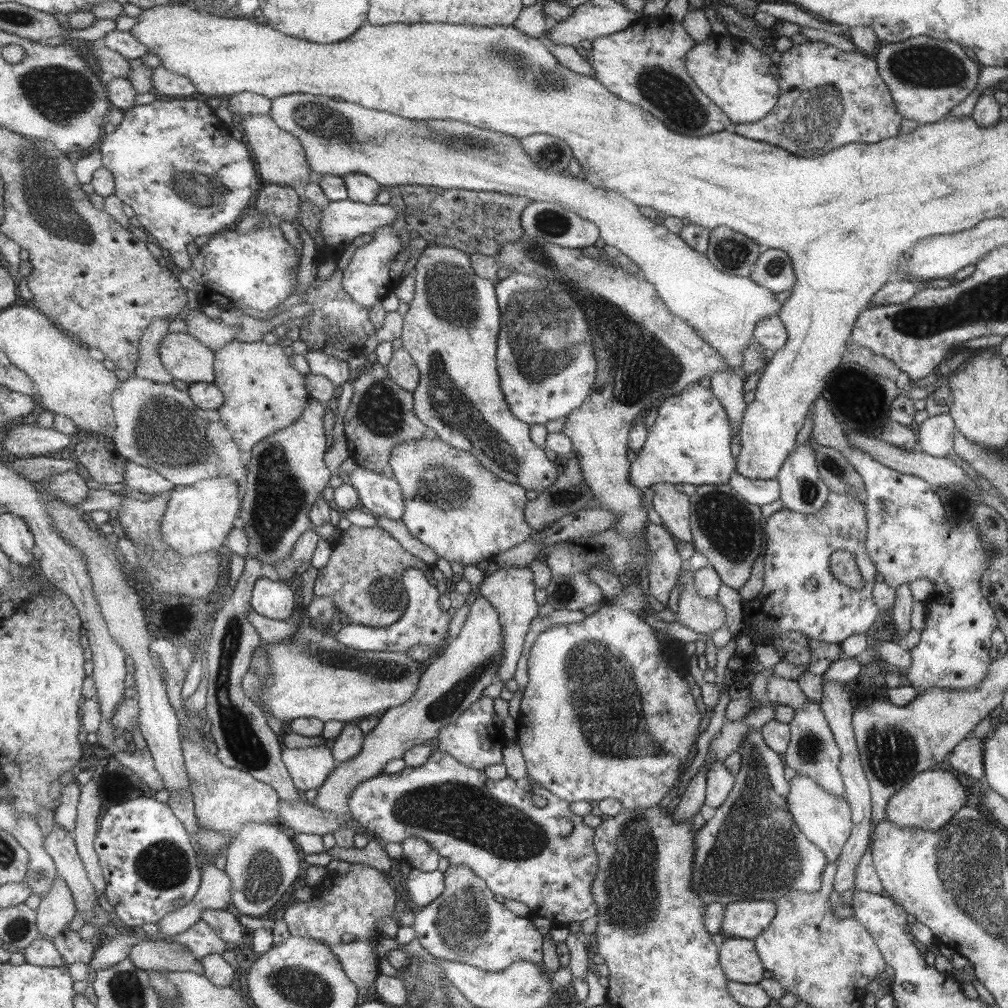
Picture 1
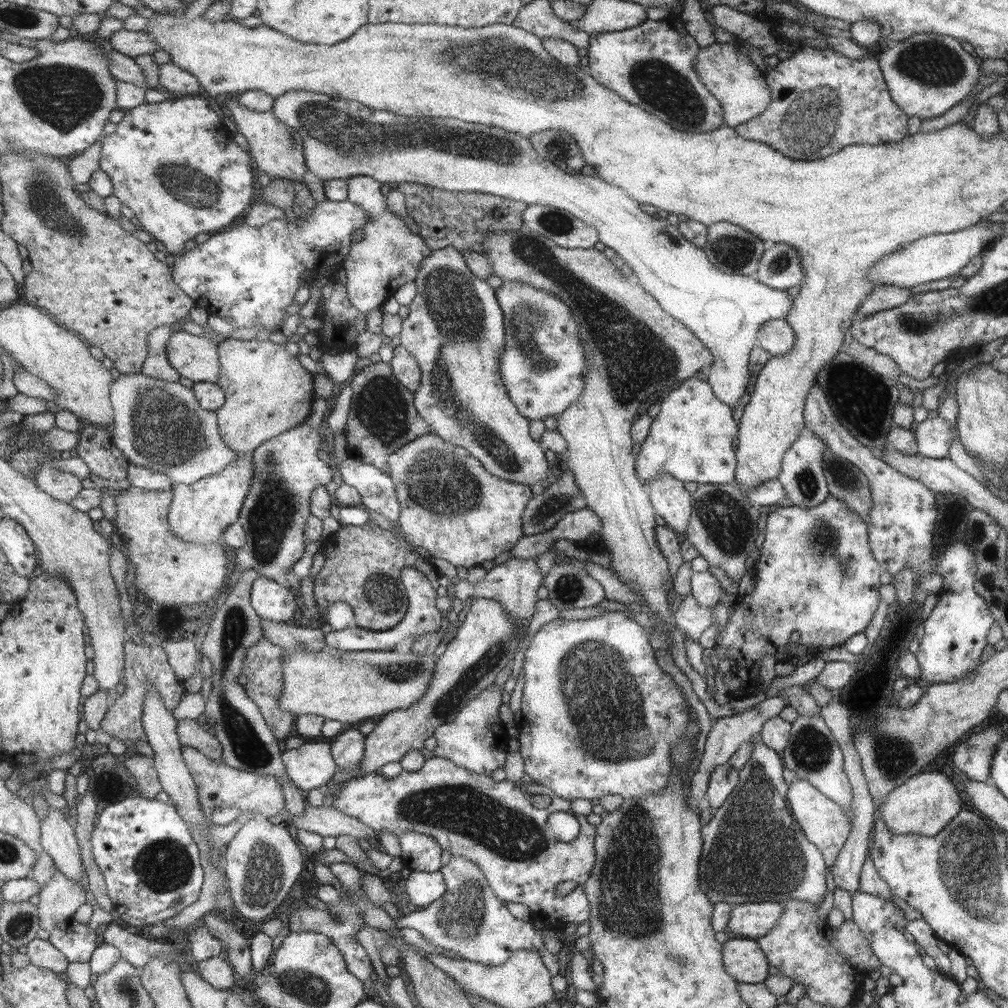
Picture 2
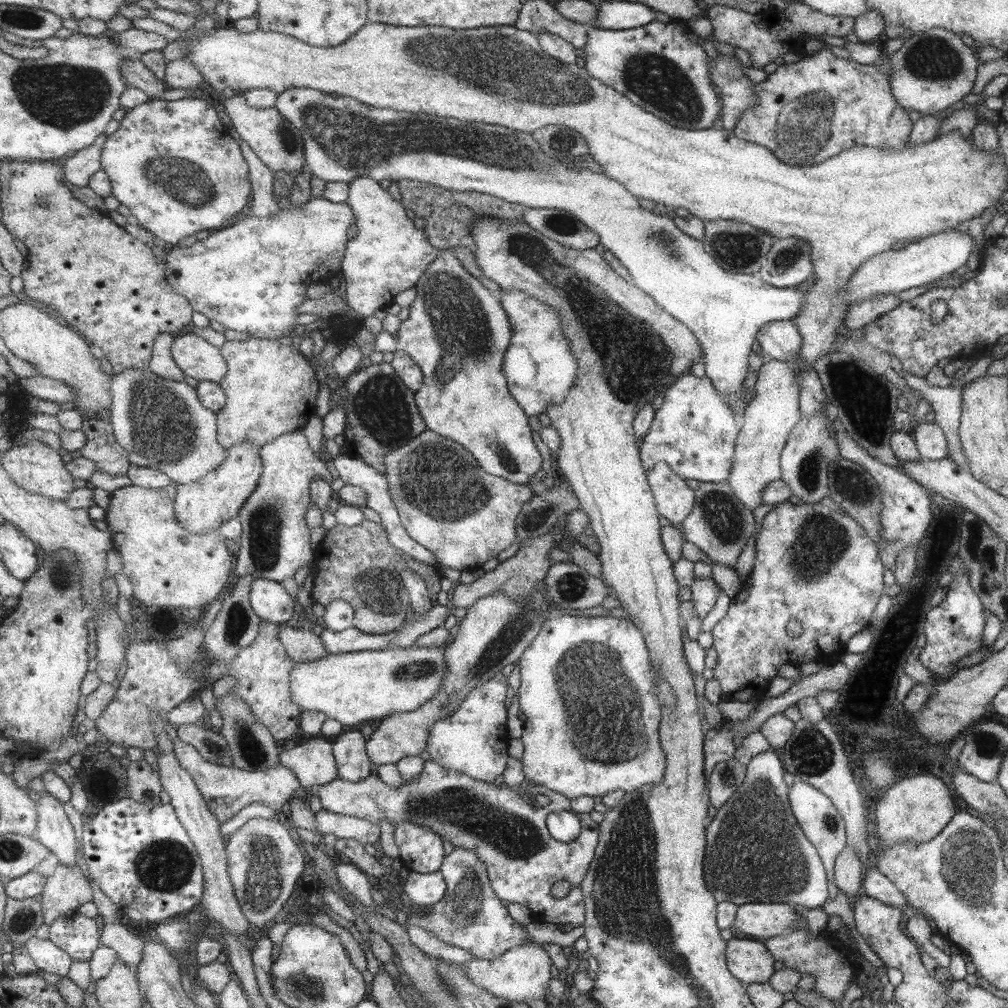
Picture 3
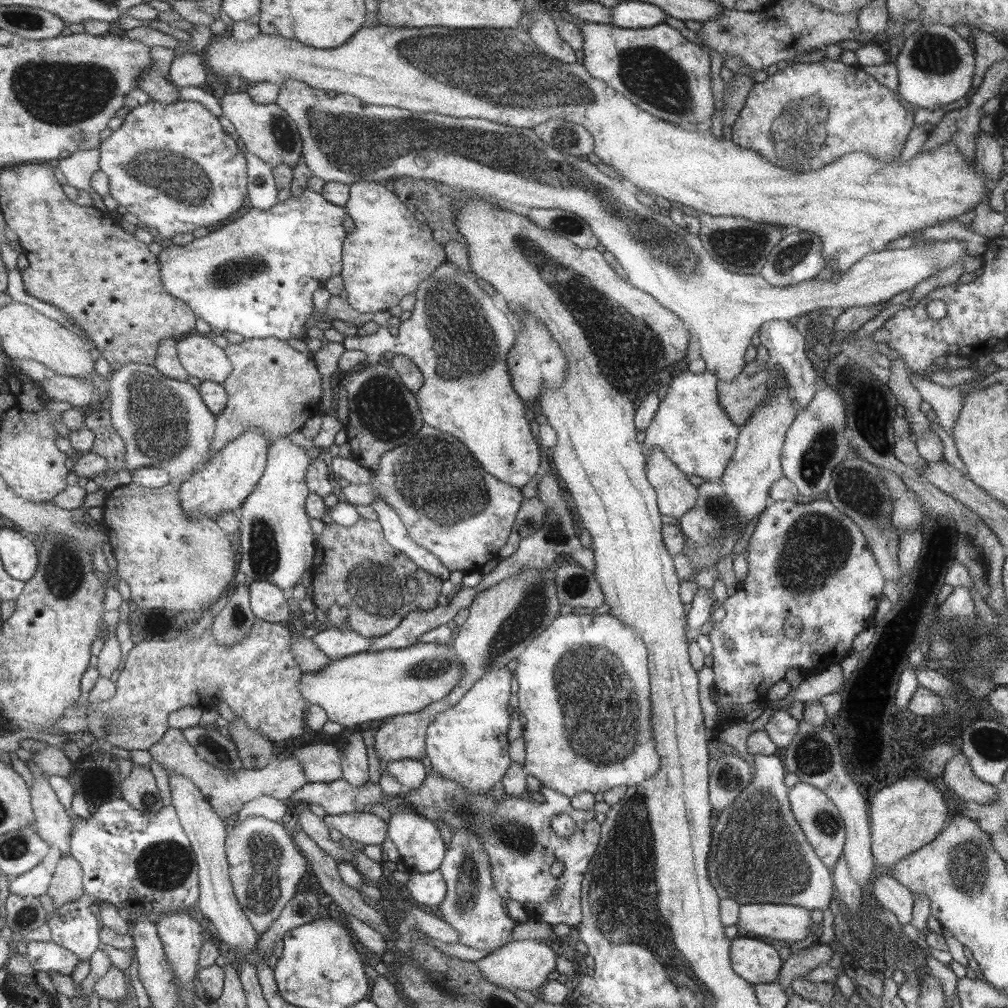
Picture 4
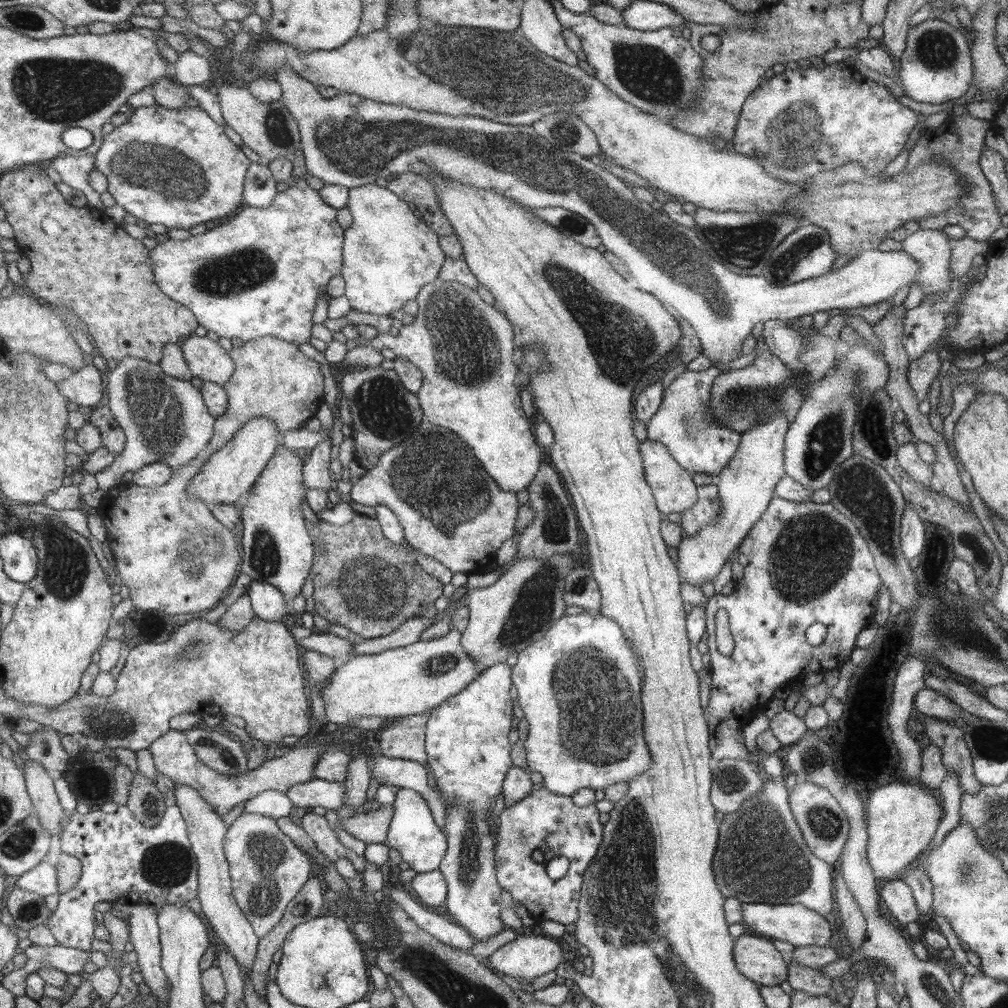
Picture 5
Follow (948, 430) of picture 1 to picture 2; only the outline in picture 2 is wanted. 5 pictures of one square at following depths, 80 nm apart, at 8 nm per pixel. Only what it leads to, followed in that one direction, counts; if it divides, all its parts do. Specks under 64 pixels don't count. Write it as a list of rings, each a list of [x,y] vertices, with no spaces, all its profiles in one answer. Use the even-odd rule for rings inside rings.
[[[939,416],[926,418],[913,426],[918,454],[934,459],[946,456],[952,443],[950,424]]]

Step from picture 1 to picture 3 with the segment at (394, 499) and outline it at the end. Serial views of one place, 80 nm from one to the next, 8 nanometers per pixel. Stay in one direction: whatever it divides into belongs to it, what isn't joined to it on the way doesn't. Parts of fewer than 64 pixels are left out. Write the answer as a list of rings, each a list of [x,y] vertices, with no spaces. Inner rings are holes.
[[[339,453],[330,460],[344,485],[351,484],[352,486],[359,486],[366,492],[368,500],[367,506],[381,516],[381,523],[387,529],[391,544],[394,544],[399,550],[412,556],[415,560],[432,564],[438,569],[439,562],[435,554],[421,546],[416,540],[413,540],[407,532],[404,522],[400,517],[398,506],[395,504],[393,495],[391,494],[390,482],[387,476],[379,472],[377,468],[369,466],[370,464],[367,464],[364,460],[351,458],[349,454],[344,455],[343,453]]]

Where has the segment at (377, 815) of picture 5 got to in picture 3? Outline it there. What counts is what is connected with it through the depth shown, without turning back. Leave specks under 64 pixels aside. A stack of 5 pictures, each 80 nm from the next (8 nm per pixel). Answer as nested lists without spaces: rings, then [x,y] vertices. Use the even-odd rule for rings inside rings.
[[[326,809],[315,813],[316,825],[322,834],[333,834],[337,839],[353,839],[363,844],[375,844],[381,836],[381,828],[368,820],[337,814]]]

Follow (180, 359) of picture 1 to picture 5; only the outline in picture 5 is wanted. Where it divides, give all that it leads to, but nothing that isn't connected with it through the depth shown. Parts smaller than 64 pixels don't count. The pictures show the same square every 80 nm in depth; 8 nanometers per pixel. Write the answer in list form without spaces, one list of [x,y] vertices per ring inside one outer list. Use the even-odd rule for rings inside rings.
[[[192,335],[181,342],[187,364],[195,377],[224,385],[235,372],[235,362],[217,341]]]

